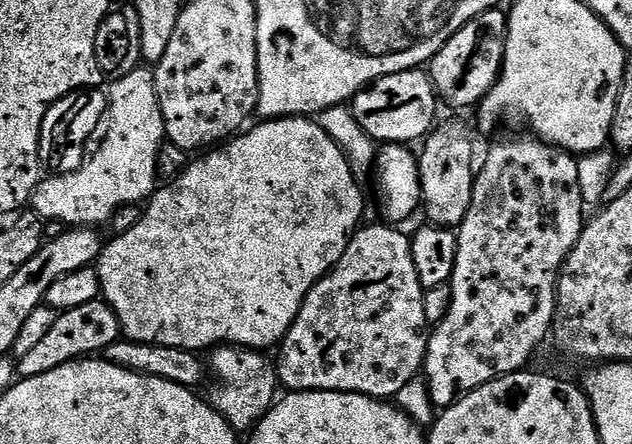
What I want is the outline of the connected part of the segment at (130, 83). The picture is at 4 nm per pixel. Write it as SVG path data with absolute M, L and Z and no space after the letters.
M136 68L128 75L117 78L111 84L114 86L108 89L106 115L100 136L97 138L98 146L97 141L93 146L94 154L92 149L76 171L47 176L47 181L46 178L39 180L32 198L33 212L39 218L47 222L59 221L62 227L102 227L117 209L122 209L125 205L134 205L137 201L145 202L153 194L156 188L154 176L158 173L158 152L167 138L164 119L156 99L154 74L149 68L145 68Z

